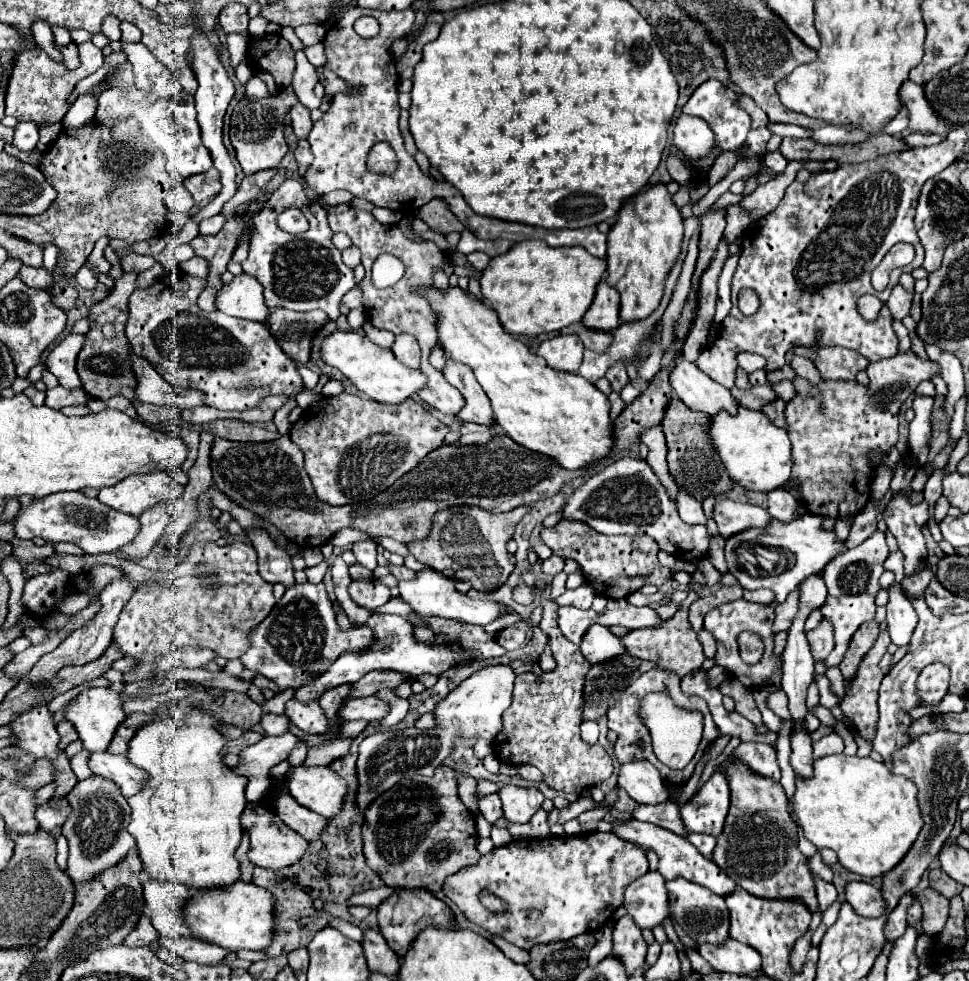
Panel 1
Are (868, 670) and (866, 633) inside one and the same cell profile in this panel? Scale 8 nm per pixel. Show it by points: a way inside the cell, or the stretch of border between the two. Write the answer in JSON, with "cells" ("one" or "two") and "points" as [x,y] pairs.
{"cells":"two","points":[[846,681],[849,681],[850,677],[856,672],[856,665],[859,665],[860,659],[863,659],[863,656],[872,648],[880,630]]}

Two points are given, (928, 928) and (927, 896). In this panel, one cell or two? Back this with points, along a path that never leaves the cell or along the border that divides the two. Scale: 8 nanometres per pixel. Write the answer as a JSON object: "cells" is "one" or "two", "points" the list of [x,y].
{"cells":"one","points":[[933,911]]}

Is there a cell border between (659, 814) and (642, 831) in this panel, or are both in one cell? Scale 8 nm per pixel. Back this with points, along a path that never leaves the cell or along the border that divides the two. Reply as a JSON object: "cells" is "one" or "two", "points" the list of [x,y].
{"cells":"two","points":[[632,817],[687,837]]}

